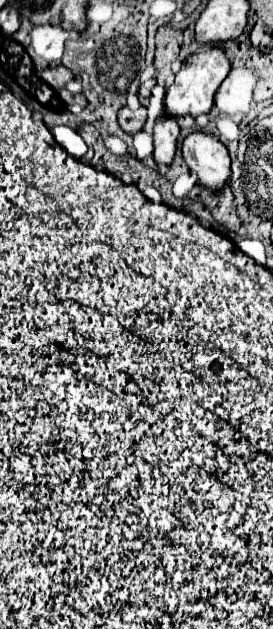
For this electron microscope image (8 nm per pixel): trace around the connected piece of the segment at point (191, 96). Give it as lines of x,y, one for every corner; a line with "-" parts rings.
206,46
204,50
186,58
180,72
176,74
172,86
168,86
168,90
166,90
166,98
164,98
166,114
174,114
176,118
184,118
188,114
192,118
198,118
200,114
208,114
214,104
214,94
216,94
218,86
224,82
224,78
228,76
228,72
230,72
230,62
220,48

